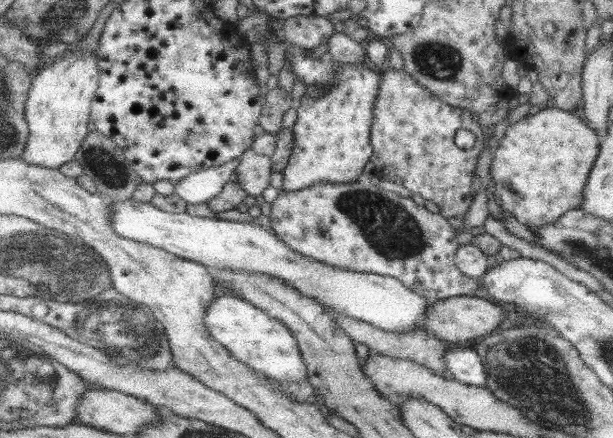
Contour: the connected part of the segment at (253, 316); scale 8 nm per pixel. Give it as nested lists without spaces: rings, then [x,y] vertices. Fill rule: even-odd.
[[[219,290],[206,315],[206,325],[212,335],[241,359],[268,378],[283,382],[307,382],[309,367],[298,339],[280,318],[270,317],[244,297]]]

